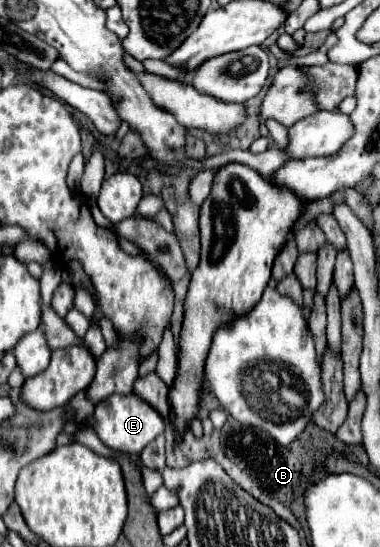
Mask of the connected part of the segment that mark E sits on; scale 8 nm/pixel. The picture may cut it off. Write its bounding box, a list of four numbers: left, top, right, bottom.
[89,394,165,454]

